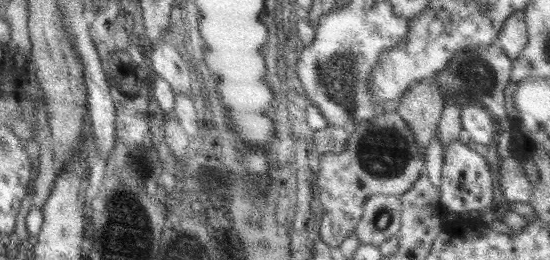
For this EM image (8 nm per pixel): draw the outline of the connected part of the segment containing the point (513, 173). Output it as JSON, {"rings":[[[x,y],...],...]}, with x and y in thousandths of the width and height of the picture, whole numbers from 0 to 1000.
{"rings":[[[918,604],[911,615],[909,708],[915,758],[927,781],[964,781],[969,708],[955,677],[953,631],[947,631],[947,619],[935,604]]]}

